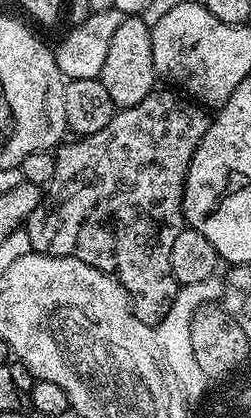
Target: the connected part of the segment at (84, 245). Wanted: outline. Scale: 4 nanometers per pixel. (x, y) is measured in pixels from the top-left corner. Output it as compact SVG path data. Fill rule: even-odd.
M166 87L155 88L153 93L140 99L140 103L136 103L132 107L118 109L111 122L97 133L79 136L77 139L72 139L74 141L67 140L65 143L59 144L54 153L56 171L52 175L41 203L36 207L36 211L32 211L32 215L26 220L24 226L24 232L28 235L30 248L33 252L52 255L53 257L80 259L80 263L88 263L92 267L104 271L109 277L115 277L130 297L130 306L136 319L140 319L140 323L155 327L162 322L164 315L168 315L168 307L172 307L180 288L178 280L172 275L172 243L184 227L182 196L184 195L184 183L188 175L188 167L192 163L192 155L196 155L196 147L200 147L200 139L204 139L212 120L211 114L203 106L171 91L169 88L166 88L167 90L162 88Z

